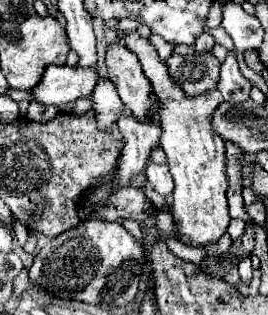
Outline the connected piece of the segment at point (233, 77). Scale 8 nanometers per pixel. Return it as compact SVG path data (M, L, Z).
M229 52L227 60L221 64L221 78L219 78L217 90L223 94L223 100L231 102L231 104L239 104L239 102L249 100L251 82L239 72L237 58L233 52Z

